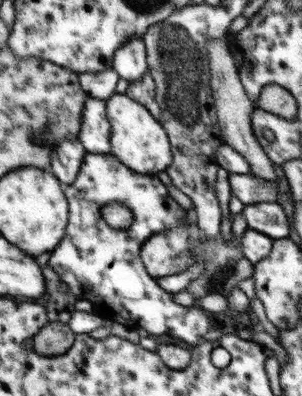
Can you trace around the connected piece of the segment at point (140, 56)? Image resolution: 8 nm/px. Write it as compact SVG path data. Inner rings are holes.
M142 37L130 38L129 41L114 53L112 69L120 78L132 83L142 79L149 72L149 66Z

